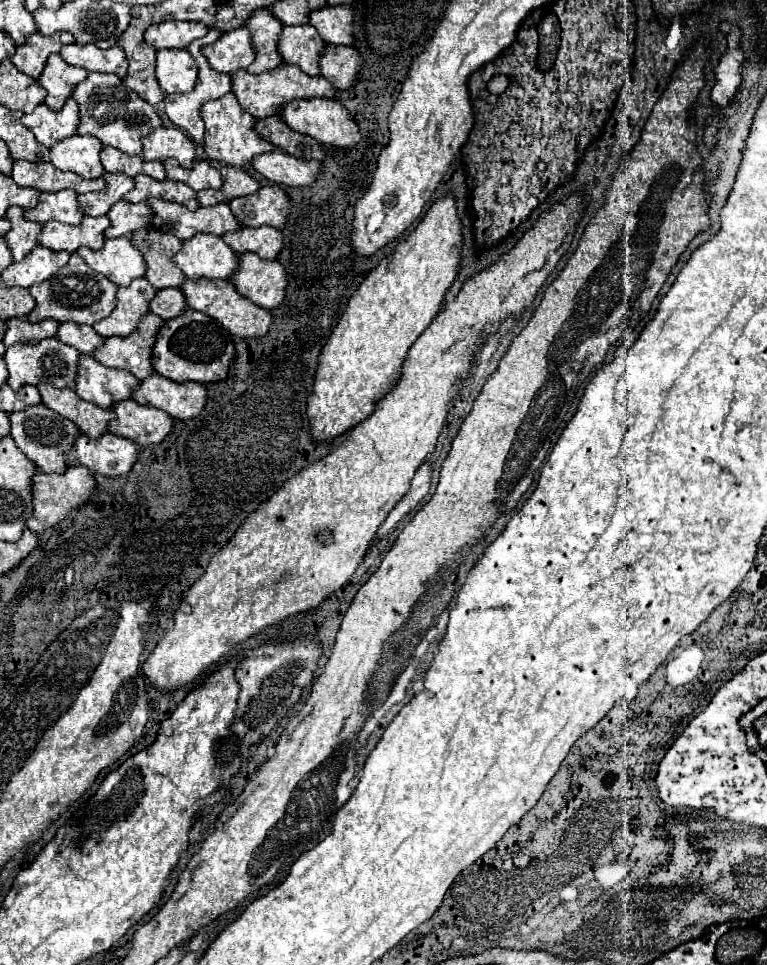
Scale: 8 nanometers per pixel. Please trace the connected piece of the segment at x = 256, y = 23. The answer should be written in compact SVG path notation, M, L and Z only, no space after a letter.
M257 10L249 18L247 30L253 32L253 48L255 48L255 62L247 68L249 74L271 72L285 64L283 56L277 50L277 40L283 30L283 22L273 16L269 10Z

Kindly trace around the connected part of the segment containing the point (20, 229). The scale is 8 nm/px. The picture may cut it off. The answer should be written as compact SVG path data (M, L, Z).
M19 206L9 208L7 220L11 222L11 230L5 234L5 240L13 252L15 262L21 262L39 244L37 238L41 234L41 224L25 220L23 210Z

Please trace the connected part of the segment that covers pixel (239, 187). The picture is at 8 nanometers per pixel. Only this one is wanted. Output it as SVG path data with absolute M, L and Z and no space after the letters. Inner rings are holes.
M223 166L221 174L223 174L223 188L219 188L217 192L199 192L197 194L197 200L201 206L215 206L219 202L231 202L233 198L255 194L261 188L261 184L255 178L251 178L245 170L237 170L233 166Z

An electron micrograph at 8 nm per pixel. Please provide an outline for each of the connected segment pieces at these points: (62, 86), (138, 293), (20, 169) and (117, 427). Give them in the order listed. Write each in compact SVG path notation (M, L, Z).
M53 54L49 56L49 62L45 64L45 70L37 78L37 82L49 92L45 104L51 110L61 110L65 100L73 94L75 86L85 78L87 78L87 70L69 66L59 54Z
M145 278L133 280L129 288L121 286L117 290L117 308L113 310L113 316L109 316L109 320L101 320L101 324L95 324L95 332L105 338L133 334L141 318L151 312L149 304L155 294L157 290Z
M15 160L11 178L21 186L29 186L39 192L59 192L69 188L75 190L77 194L87 194L87 192L101 192L105 190L107 184L103 178L85 180L73 172L61 172L53 168L53 164L49 162L33 164L25 160Z
M135 400L115 404L113 412L117 418L111 420L109 430L117 436L133 440L139 446L159 444L173 432L173 418L167 412L141 406Z

